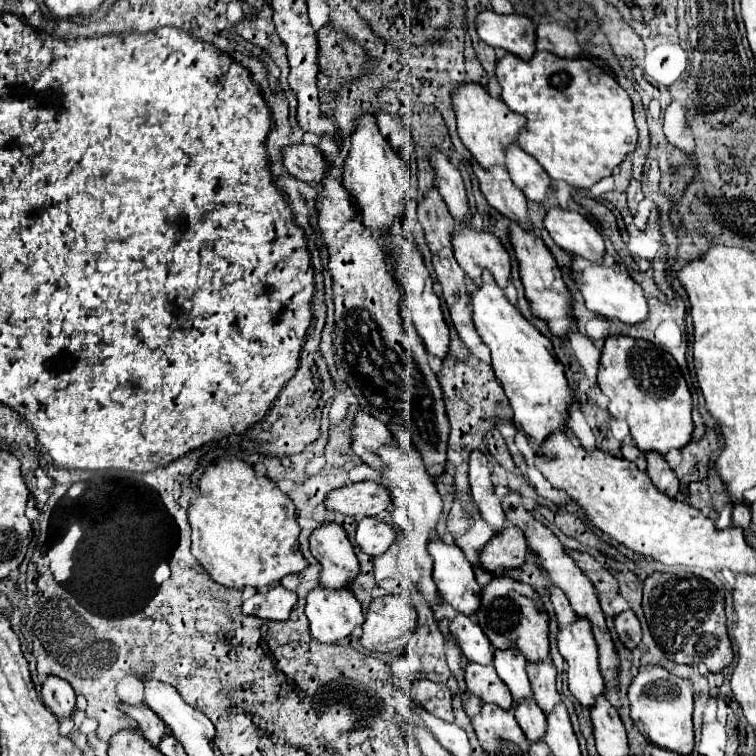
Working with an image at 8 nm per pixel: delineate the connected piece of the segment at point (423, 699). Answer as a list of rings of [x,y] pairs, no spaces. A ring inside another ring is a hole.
[[[419,679],[411,687],[413,701],[419,703],[423,709],[427,709],[431,715],[453,721],[453,709],[451,709],[451,691],[445,685],[433,683],[429,679]]]

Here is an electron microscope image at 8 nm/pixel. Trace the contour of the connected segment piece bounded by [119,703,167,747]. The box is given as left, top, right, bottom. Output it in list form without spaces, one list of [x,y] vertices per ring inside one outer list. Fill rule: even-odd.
[[[121,703],[119,709],[121,709],[125,715],[129,715],[131,719],[137,721],[143,737],[145,737],[147,741],[151,741],[151,745],[155,745],[155,747],[159,745],[159,737],[167,731],[167,727],[165,727],[165,723],[163,723],[151,709],[147,709],[147,705]]]

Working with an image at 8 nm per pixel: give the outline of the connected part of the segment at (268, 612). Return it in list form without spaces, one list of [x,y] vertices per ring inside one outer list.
[[[277,585],[277,587],[257,591],[251,599],[247,599],[243,603],[243,613],[257,615],[261,619],[285,621],[289,619],[289,613],[295,601],[297,601],[295,591],[289,591],[283,585]]]

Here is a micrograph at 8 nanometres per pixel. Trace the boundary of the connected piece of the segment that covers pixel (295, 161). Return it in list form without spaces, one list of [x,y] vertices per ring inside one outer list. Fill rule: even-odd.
[[[289,145],[283,149],[283,165],[285,169],[299,181],[305,181],[313,187],[323,185],[323,177],[329,173],[329,165],[323,153],[315,147],[307,145]]]

